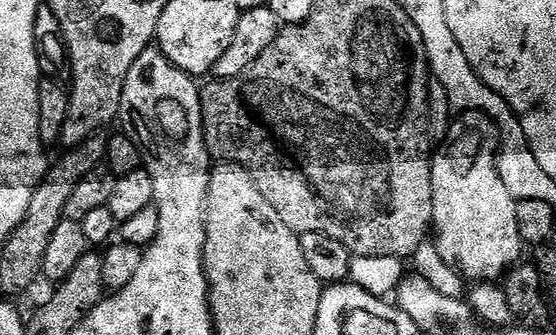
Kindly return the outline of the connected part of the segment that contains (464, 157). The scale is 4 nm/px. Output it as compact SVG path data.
M468 112L459 115L457 119L458 121L447 130L442 149L439 152L437 149L433 153L430 162L434 207L432 236L437 243L441 258L452 270L458 272L464 281L498 282L519 263L518 255L524 250L516 218L518 201L514 200L508 186L500 182L498 169L500 137L494 121L482 112Z

